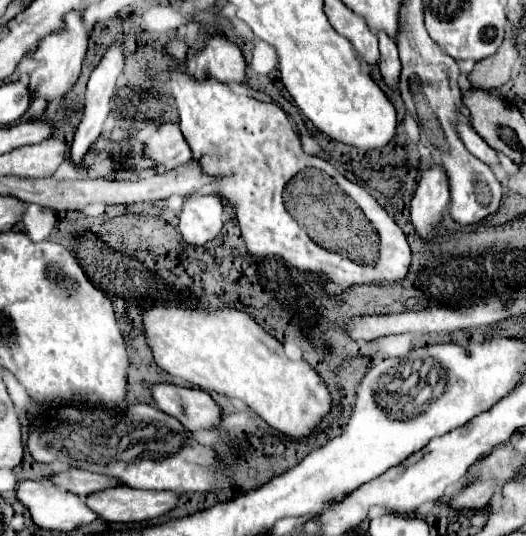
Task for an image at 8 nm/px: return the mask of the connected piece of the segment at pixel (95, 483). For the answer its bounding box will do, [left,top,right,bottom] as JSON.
[50,468,124,498]

